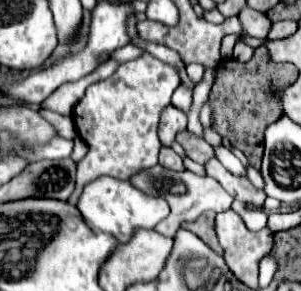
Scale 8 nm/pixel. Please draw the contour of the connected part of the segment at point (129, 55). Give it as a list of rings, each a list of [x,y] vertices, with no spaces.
[[[128,43],[128,47],[122,47],[120,51],[112,51],[112,55],[108,57],[108,61],[118,61],[118,63],[124,63],[124,61],[136,59],[140,53],[142,53],[142,49],[140,49],[140,47],[136,47],[136,45],[130,45],[130,43]]]

